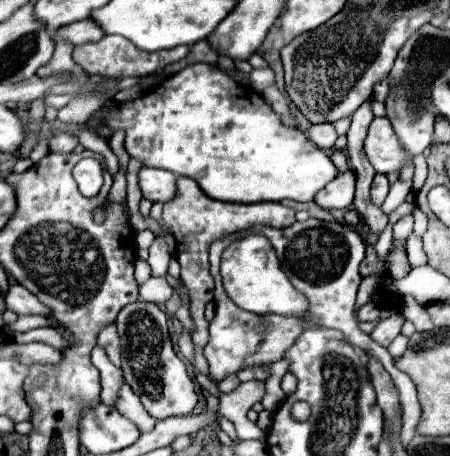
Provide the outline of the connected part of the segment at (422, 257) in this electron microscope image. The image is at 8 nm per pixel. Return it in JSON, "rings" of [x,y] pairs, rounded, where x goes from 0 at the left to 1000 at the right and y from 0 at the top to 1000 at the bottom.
{"rings":[[[911,515],[911,524],[907,524],[907,572],[920,586],[951,577],[951,564],[947,564],[947,555],[938,546],[938,524],[924,520],[924,515]]]}

